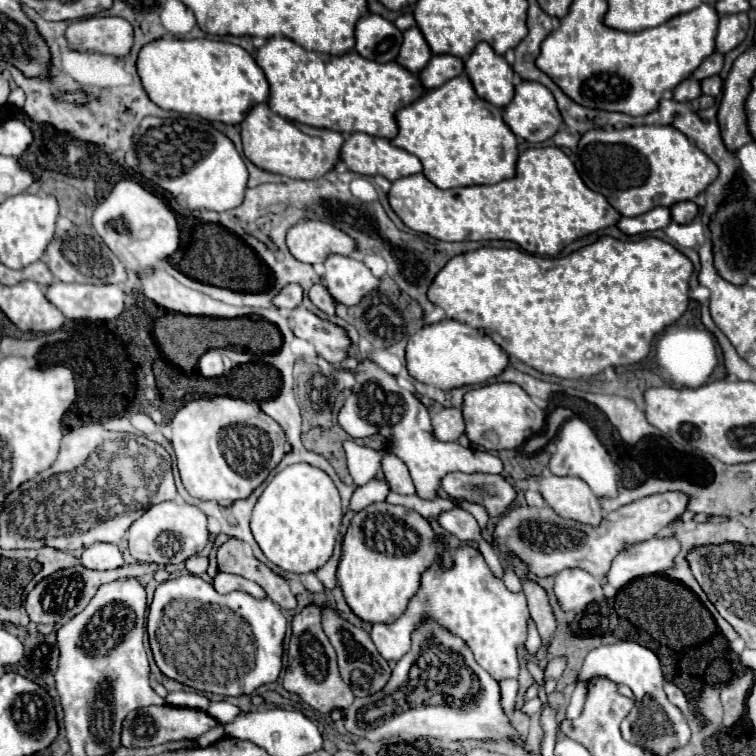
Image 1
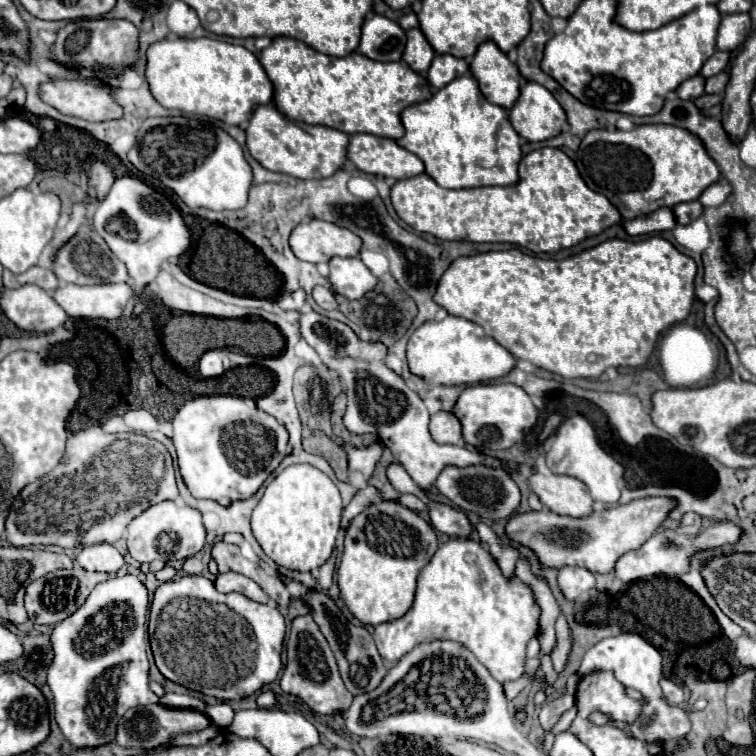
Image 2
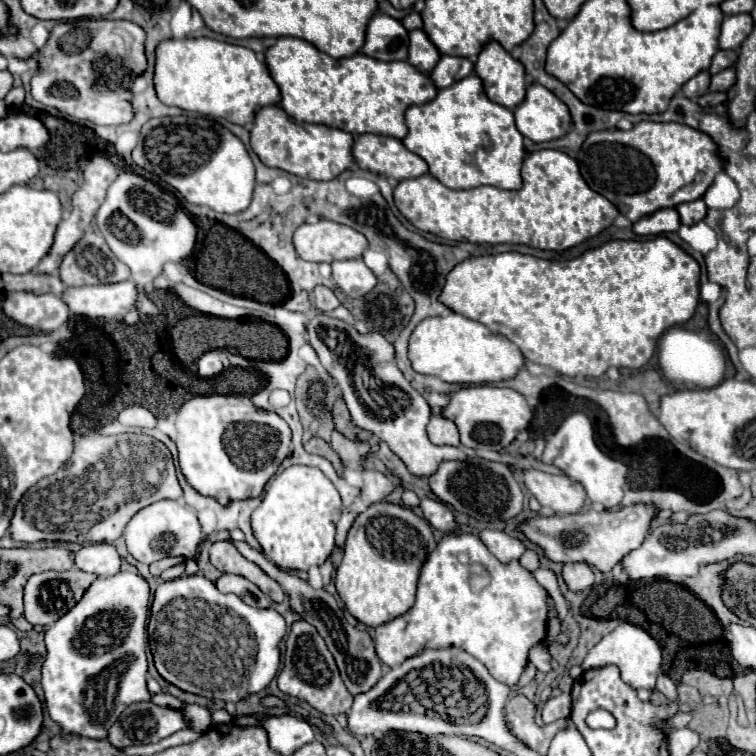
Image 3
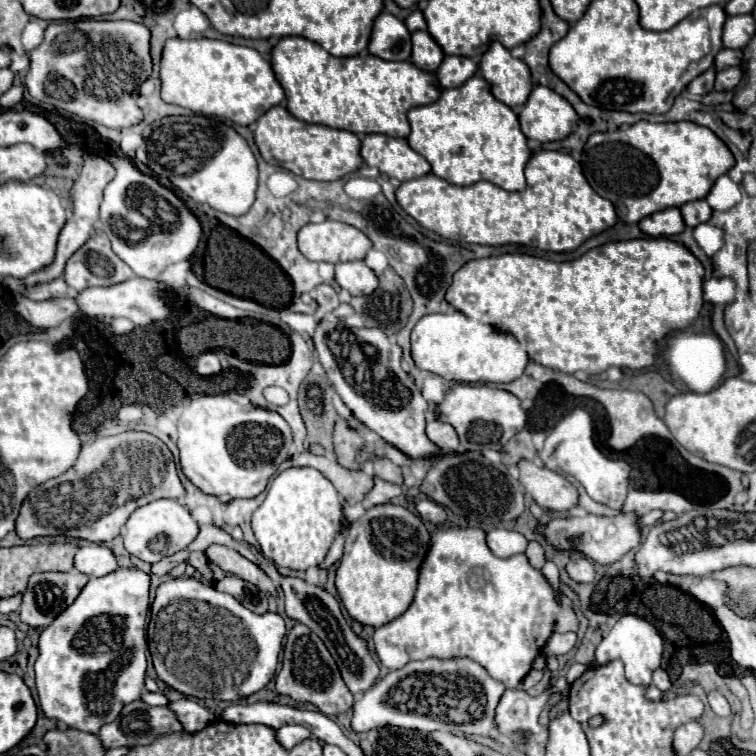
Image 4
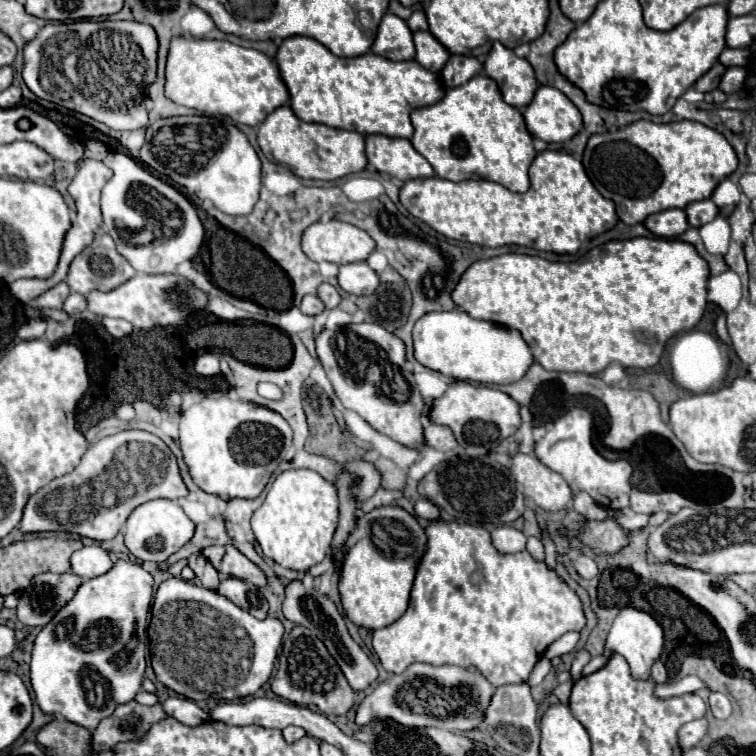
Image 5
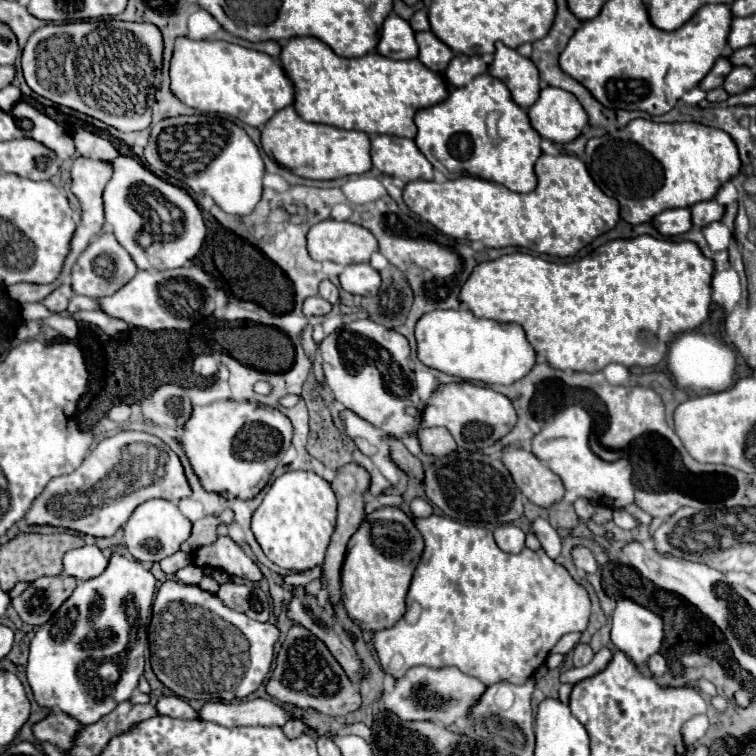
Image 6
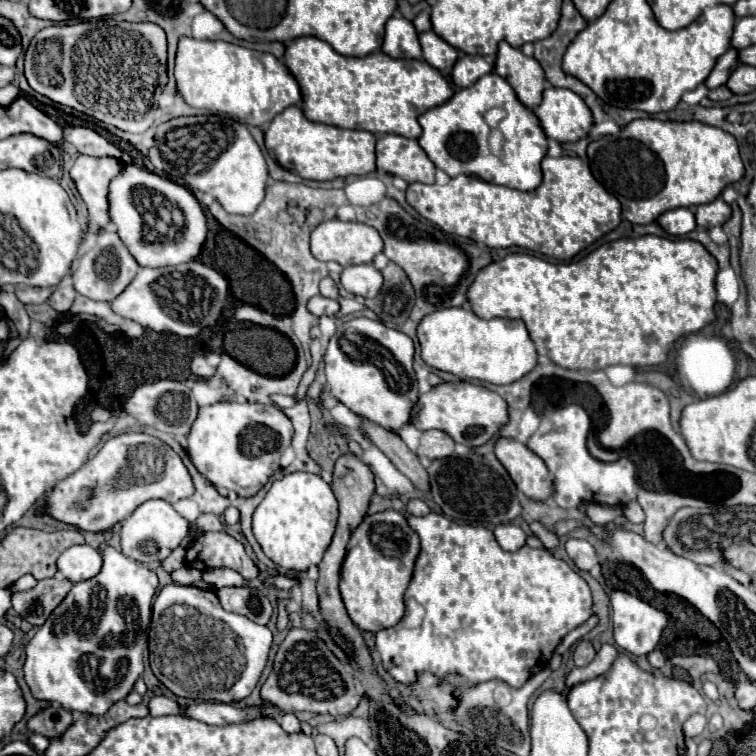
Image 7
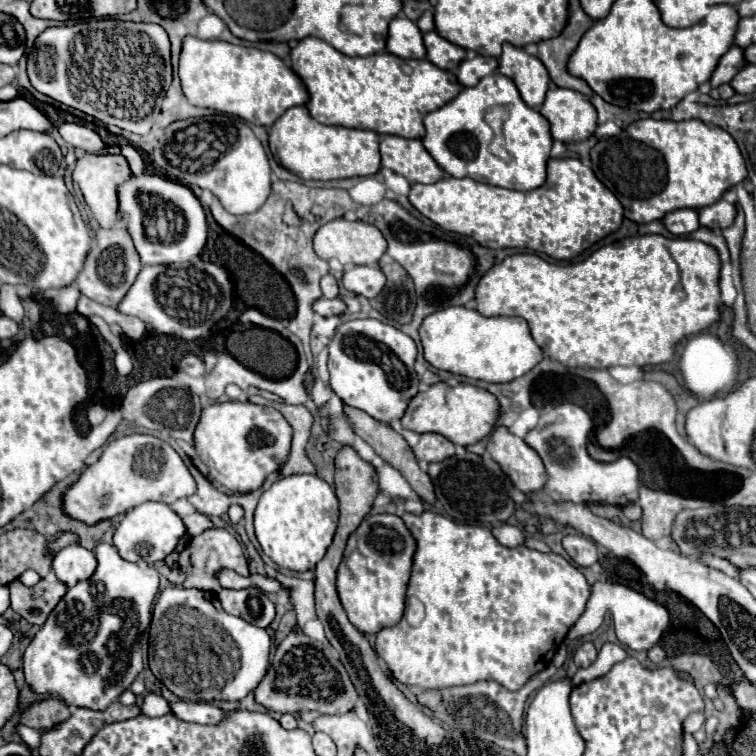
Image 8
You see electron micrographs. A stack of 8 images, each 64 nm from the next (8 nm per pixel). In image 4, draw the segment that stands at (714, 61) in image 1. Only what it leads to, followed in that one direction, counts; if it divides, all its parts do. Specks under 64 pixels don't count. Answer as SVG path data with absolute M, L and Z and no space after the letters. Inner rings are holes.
M724 48L720 50L720 54L716 56L716 70L724 70L728 66L738 66L742 62L742 50L730 50L730 48Z

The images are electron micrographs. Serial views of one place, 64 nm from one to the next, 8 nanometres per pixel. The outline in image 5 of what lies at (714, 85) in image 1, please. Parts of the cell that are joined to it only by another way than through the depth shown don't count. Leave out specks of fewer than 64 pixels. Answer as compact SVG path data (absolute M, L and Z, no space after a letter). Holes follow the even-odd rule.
M738 66L728 68L720 80L720 90L724 90L726 94L734 94L734 92L742 90L746 76L748 76L748 68L738 68Z

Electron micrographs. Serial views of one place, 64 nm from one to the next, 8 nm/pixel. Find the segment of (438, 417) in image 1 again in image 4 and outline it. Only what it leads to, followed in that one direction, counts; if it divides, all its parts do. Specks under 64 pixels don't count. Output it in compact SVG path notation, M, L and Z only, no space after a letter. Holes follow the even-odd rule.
M430 420L426 424L426 436L432 444L436 444L440 450L456 450L458 448L458 436L456 430L450 424L444 424L440 420Z

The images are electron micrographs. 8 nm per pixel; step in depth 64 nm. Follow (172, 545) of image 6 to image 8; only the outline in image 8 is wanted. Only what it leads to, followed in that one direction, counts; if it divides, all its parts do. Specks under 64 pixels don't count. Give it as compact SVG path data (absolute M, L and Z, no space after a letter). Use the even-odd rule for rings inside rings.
M144 502L124 514L120 524L114 528L114 546L118 554L128 562L162 562L186 534L182 518L164 502Z

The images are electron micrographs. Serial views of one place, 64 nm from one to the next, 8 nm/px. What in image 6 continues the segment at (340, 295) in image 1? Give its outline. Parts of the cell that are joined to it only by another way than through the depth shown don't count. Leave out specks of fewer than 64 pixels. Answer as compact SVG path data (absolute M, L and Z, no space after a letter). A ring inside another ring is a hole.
M350 264L340 274L340 286L356 296L374 296L380 290L380 274L370 264Z

